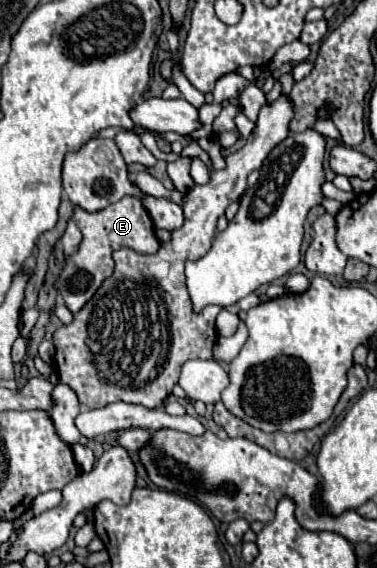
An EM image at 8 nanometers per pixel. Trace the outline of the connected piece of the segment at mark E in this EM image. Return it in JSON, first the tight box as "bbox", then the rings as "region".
{"bbox":[56,195,160,313],"region":[[[130,195],[122,197],[120,201],[108,205],[102,211],[96,211],[96,213],[76,207],[72,219],[76,221],[78,229],[82,231],[82,243],[80,243],[78,251],[64,265],[64,271],[56,281],[56,289],[64,297],[68,309],[72,313],[76,313],[76,311],[80,311],[80,307],[84,307],[84,303],[88,303],[88,299],[92,299],[92,295],[98,291],[98,287],[104,283],[104,279],[108,279],[108,275],[112,275],[112,271],[116,267],[116,263],[112,263],[114,251],[118,251],[120,247],[132,247],[132,251],[136,251],[136,253],[154,255],[160,249],[160,241],[154,233],[154,223],[152,223],[148,211],[144,211],[144,205]]]}

